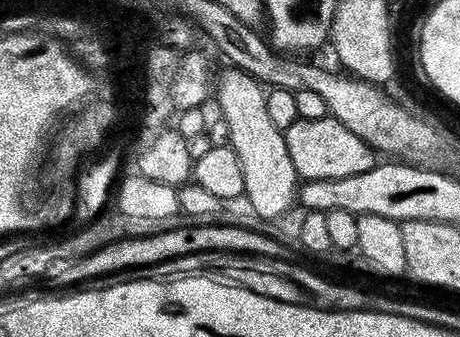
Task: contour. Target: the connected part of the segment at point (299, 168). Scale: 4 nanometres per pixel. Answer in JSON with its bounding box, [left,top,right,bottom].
[284,116,374,180]

